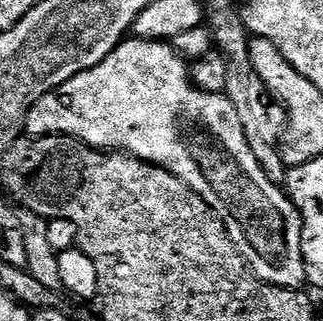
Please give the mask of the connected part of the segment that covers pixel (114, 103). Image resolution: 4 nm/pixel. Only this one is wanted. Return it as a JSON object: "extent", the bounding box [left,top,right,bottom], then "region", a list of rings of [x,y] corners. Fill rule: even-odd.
{"extent":[24,37,305,291],"region":[[[141,37],[121,41],[113,53],[102,59],[102,63],[74,75],[74,79],[42,95],[42,99],[38,99],[38,103],[28,111],[24,127],[29,137],[75,137],[93,149],[128,153],[170,171],[216,212],[234,247],[260,280],[279,289],[300,291],[305,288],[300,213],[287,192],[271,182],[254,159],[235,105],[224,93],[207,93],[199,89],[192,82],[189,62],[169,42],[144,41]]]}

